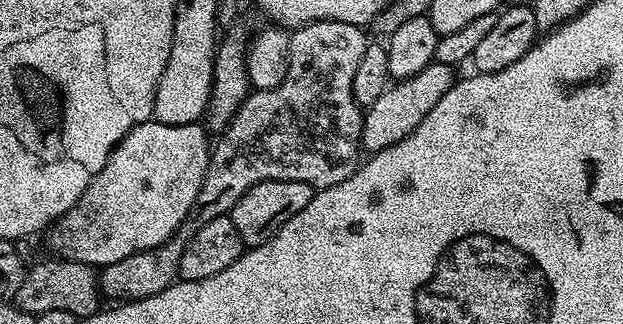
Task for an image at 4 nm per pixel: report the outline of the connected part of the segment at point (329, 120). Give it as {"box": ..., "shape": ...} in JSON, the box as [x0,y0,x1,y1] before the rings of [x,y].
{"box":[99,22,370,304],"shape":[[[307,22],[305,26],[295,27],[291,31],[288,39],[288,71],[282,84],[278,84],[278,88],[249,93],[231,124],[217,137],[220,139],[217,142],[215,139],[197,199],[172,237],[158,247],[126,256],[99,271],[100,292],[105,299],[113,298],[111,301],[116,304],[137,302],[171,286],[180,273],[180,261],[186,244],[190,244],[190,240],[194,240],[196,233],[210,224],[210,220],[223,214],[231,215],[234,204],[238,204],[238,200],[242,200],[242,196],[258,184],[270,180],[290,180],[324,190],[352,177],[362,155],[360,133],[364,116],[362,108],[354,100],[354,72],[362,61],[362,52],[366,52],[370,45],[369,39],[364,39],[364,34],[361,27],[341,22]]]}

